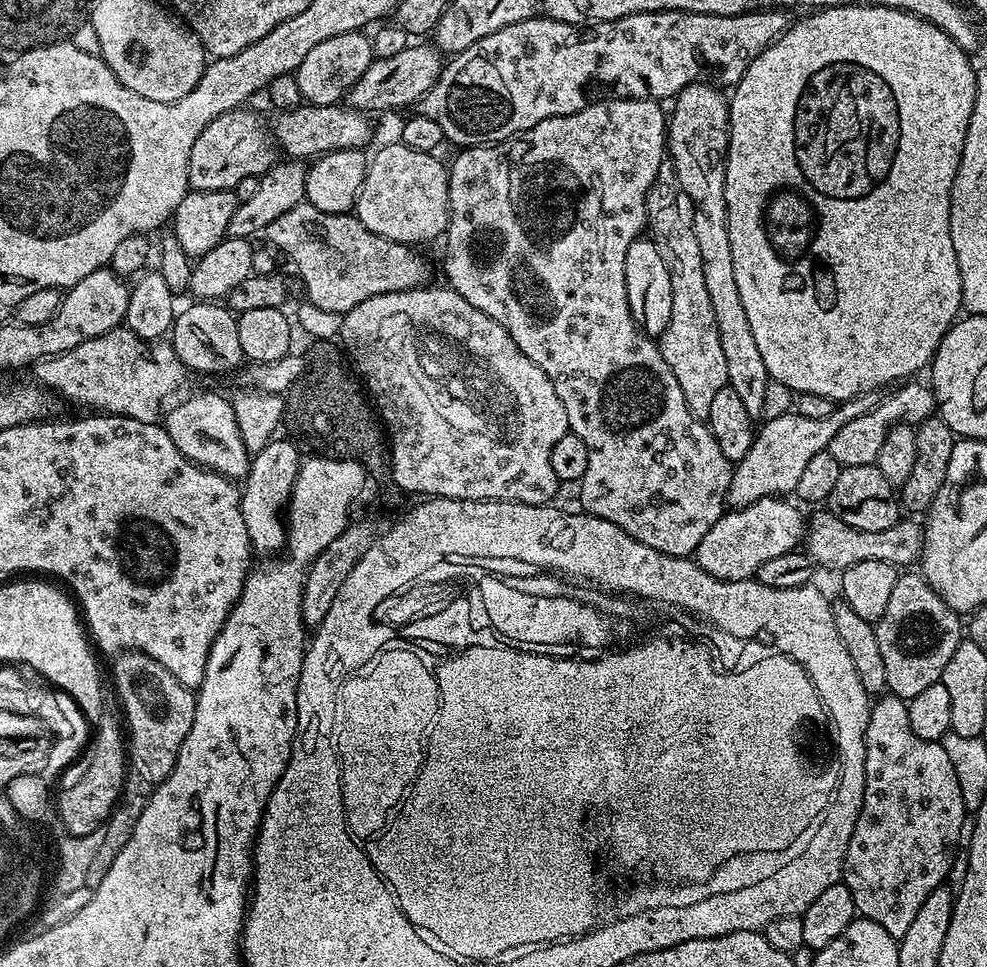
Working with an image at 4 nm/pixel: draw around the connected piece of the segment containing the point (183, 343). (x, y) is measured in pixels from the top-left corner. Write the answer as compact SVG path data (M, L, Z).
M192 302L188 309L181 311L176 319L172 322L172 331L170 333L170 343L172 349L178 354L178 358L184 364L189 373L205 372L206 375L212 376L215 372L232 372L239 364L245 363L242 354L242 345L238 339L238 322L236 321L237 313L231 308L220 302Z

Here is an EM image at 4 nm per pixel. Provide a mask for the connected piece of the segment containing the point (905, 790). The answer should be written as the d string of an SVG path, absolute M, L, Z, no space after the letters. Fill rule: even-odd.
M880 694L875 697L872 709L870 710L870 722L866 722L866 798L862 802L862 814L858 814L858 826L854 826L854 838L850 838L850 846L846 850L846 858L844 859L844 874L842 882L850 890L850 898L854 898L854 906L857 913L863 919L870 922L878 922L878 926L882 926L882 930L886 930L886 934L890 934L898 942L906 934L906 930L914 923L914 914L918 914L918 910L922 907L922 902L926 902L926 898L930 898L930 894L938 887L945 883L944 880L948 876L948 871L952 868L952 859L956 856L956 843L960 840L960 831L965 831L966 820L964 824L964 816L966 816L966 809L963 804L962 789L959 785L958 776L955 773L954 765L950 762L949 755L943 750L941 741L938 740L923 740L918 738L918 734L914 734L914 729L910 727L910 714L908 713L908 701L898 698L891 694Z

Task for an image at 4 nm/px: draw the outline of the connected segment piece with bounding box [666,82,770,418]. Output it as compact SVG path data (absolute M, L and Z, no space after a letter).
M697 82L686 86L676 97L666 120L666 152L676 172L676 183L686 190L694 206L694 235L702 254L702 274L706 278L706 291L710 294L710 306L714 306L714 322L718 322L718 338L722 341L722 354L726 357L728 387L742 398L746 410L754 417L763 417L763 399L770 377L766 362L754 343L754 334L742 306L742 294L738 294L738 282L734 282L734 254L730 250L730 230L728 229L728 207L726 206L726 166L728 165L728 102L729 97L719 92L715 83Z

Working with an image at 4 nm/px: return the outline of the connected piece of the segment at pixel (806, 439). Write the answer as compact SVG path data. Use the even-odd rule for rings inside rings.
M875 390L863 392L861 396L855 396L849 400L837 403L827 418L806 418L801 416L799 412L791 410L780 417L765 419L762 423L764 425L761 428L759 425L752 437L750 450L746 450L746 458L735 461L732 477L730 478L730 486L728 487L727 503L733 509L742 509L750 506L752 503L757 503L759 499L766 499L768 497L784 498L789 494L795 493L798 486L798 478L802 478L803 470L810 463L810 458L814 458L814 454L827 450L830 446L830 440L834 438L834 434L838 434L846 422L851 422L854 418L859 418L868 412L872 412L881 400L881 393Z

